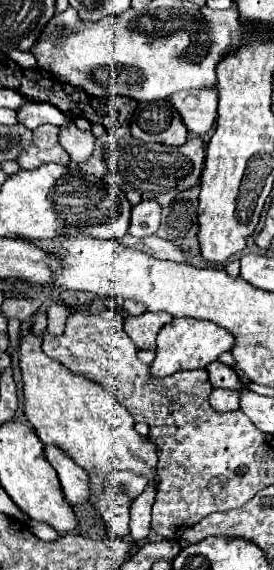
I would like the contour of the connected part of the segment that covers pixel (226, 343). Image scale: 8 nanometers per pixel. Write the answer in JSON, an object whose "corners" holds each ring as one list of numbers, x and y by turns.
{"corners":[[174,318,170,324,166,324,160,330,158,336,158,348,156,348,156,360,152,362,152,376,170,376,178,370,194,370,194,368,206,368,210,362,218,360,220,354,232,350,234,336,216,326,210,320,196,320,196,318]]}

